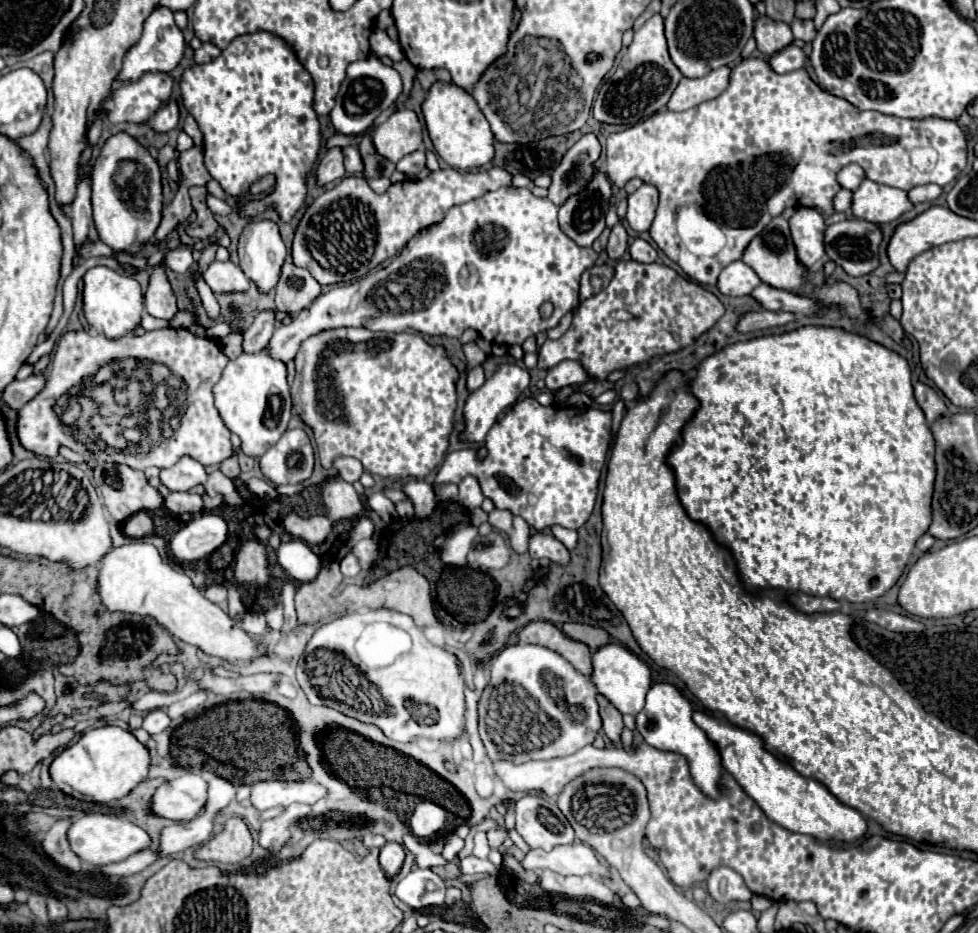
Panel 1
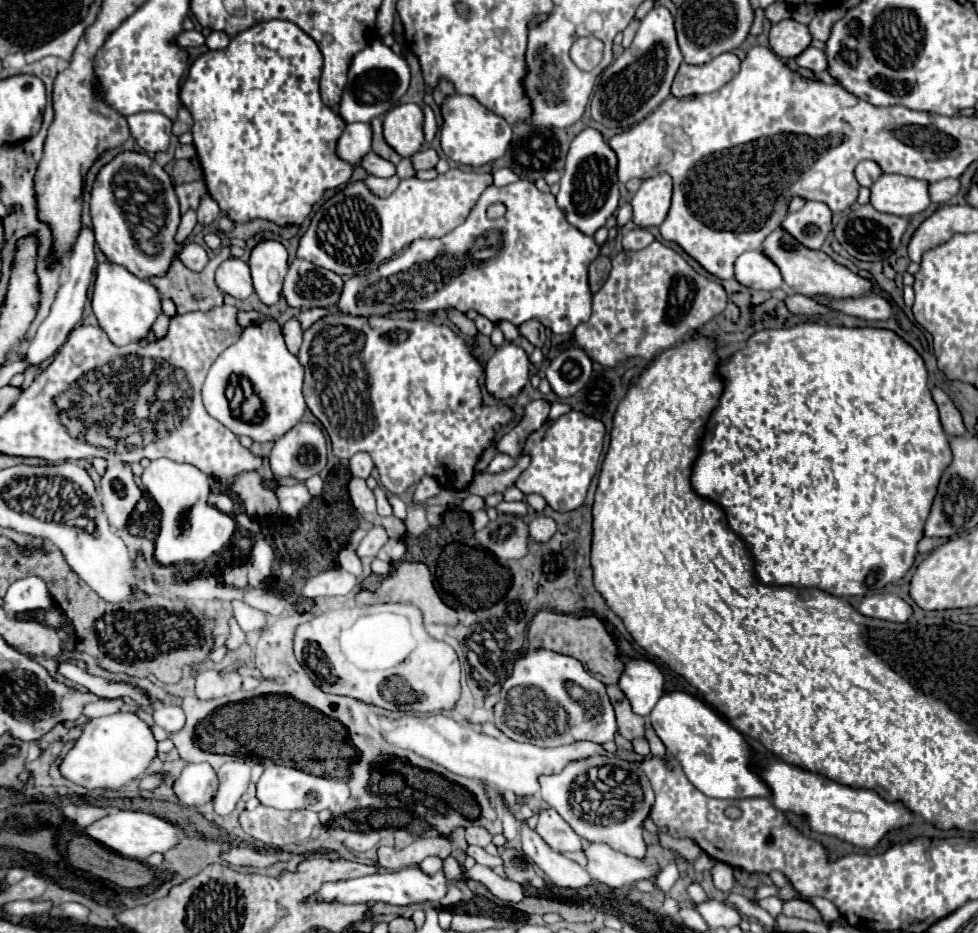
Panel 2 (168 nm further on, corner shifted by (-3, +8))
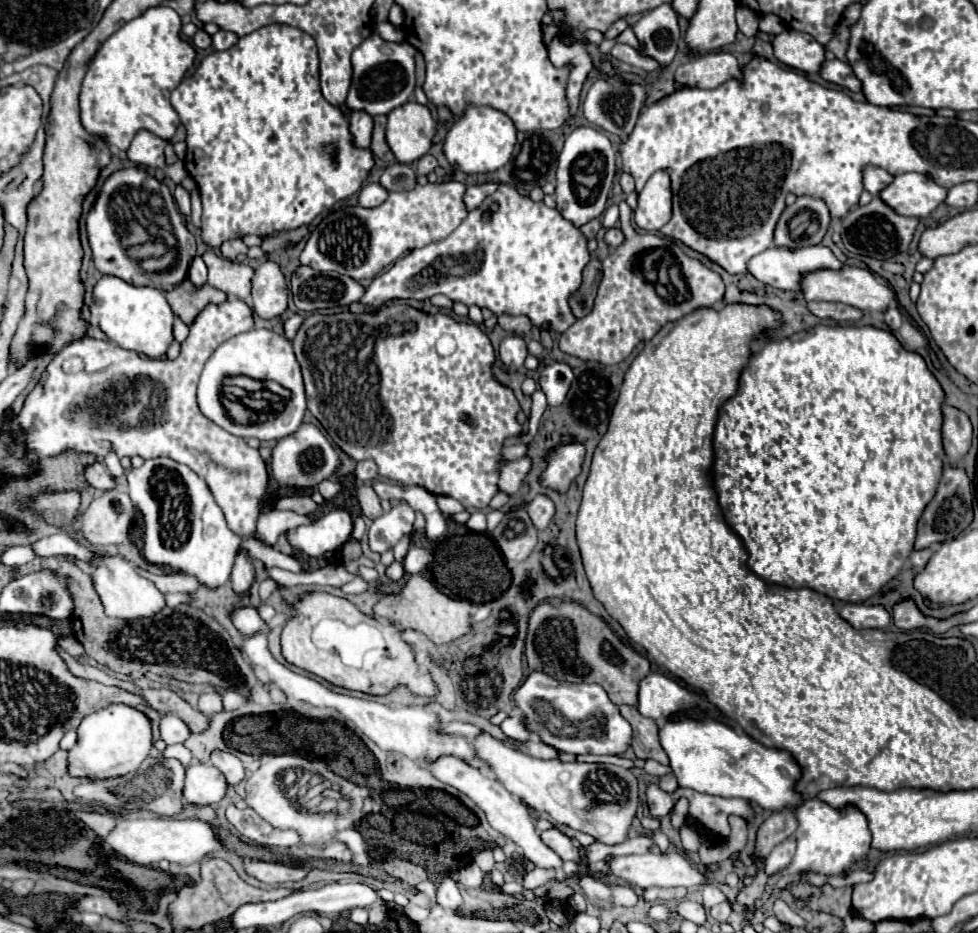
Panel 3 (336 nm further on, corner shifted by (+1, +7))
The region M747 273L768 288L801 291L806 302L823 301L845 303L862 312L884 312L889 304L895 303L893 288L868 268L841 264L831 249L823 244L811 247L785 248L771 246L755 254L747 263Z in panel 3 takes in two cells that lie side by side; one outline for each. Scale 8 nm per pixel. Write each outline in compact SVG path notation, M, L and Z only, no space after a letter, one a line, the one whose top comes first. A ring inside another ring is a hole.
M823 244L811 247L785 248L771 246L764 249L762 253L755 254L747 263L747 273L761 284L776 290L799 291L800 279L806 273L816 269L839 269L842 264L837 260L831 249L824 247Z
M842 264L839 269L816 269L803 275L800 279L800 291L806 302L823 301L845 303L856 307L862 312L884 312L889 304L895 303L896 296L893 288L880 276L868 268L851 267Z

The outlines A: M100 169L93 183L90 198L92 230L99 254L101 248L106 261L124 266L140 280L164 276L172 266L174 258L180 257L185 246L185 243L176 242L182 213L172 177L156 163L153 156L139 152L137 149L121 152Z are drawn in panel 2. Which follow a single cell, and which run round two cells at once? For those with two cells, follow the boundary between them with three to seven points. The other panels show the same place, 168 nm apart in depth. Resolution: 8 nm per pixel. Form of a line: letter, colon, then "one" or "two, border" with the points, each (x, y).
A: one

